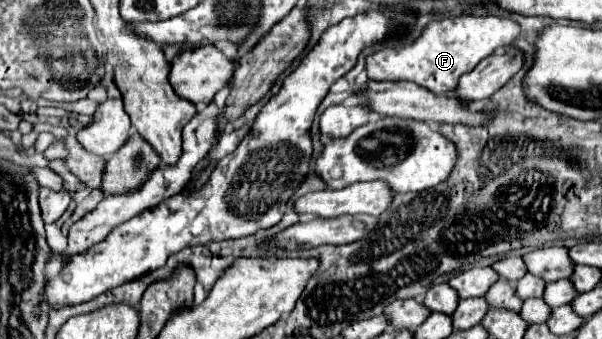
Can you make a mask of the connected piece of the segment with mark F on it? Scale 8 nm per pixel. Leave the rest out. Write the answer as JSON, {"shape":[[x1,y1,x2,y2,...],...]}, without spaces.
{"shape":[[454,16,428,22,420,36,402,46,386,46,368,54,368,78,382,80,408,80,428,88,434,94,455,97,458,78,476,68,476,64,498,48,508,48,520,36,520,24,500,16]]}

